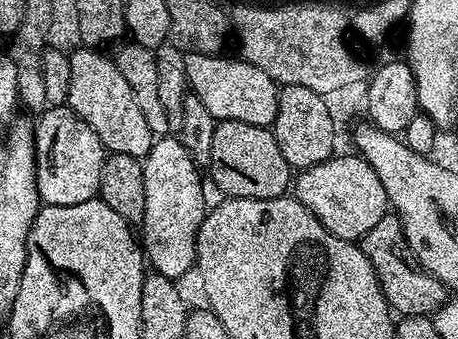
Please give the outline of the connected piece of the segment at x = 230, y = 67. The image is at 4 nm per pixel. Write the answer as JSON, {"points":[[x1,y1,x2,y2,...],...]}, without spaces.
{"points":[[188,53,183,62,190,93,195,94,212,116,220,121,241,120,241,124,274,127,280,87,261,68,242,57,226,58,226,53]]}

